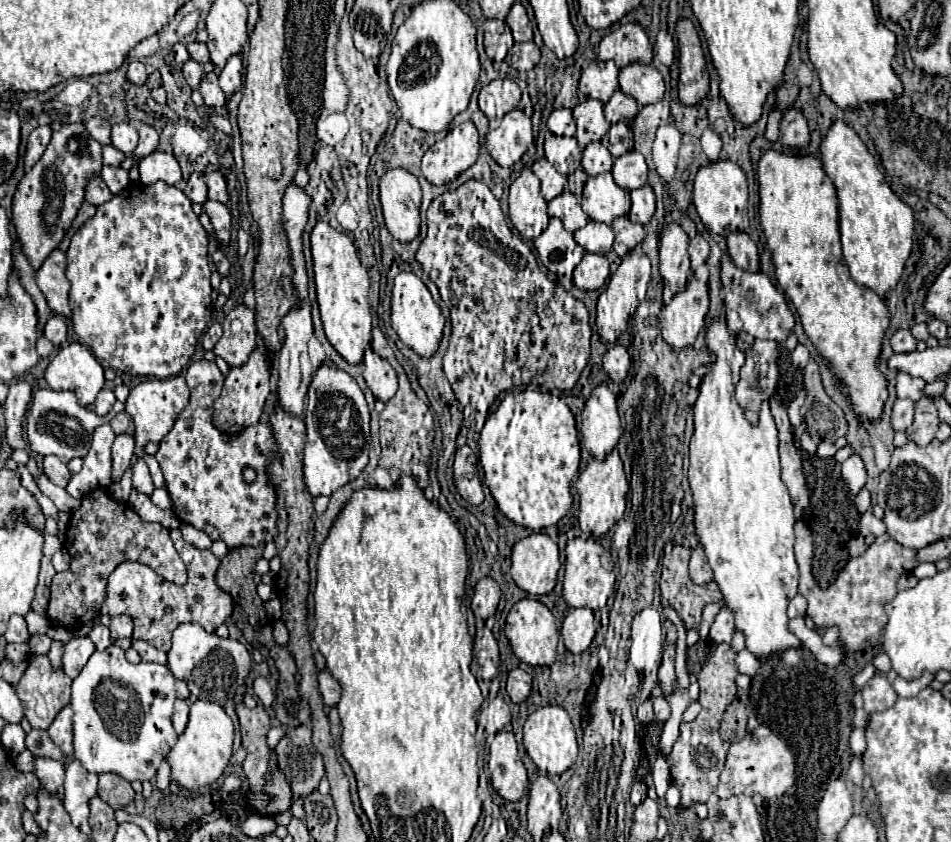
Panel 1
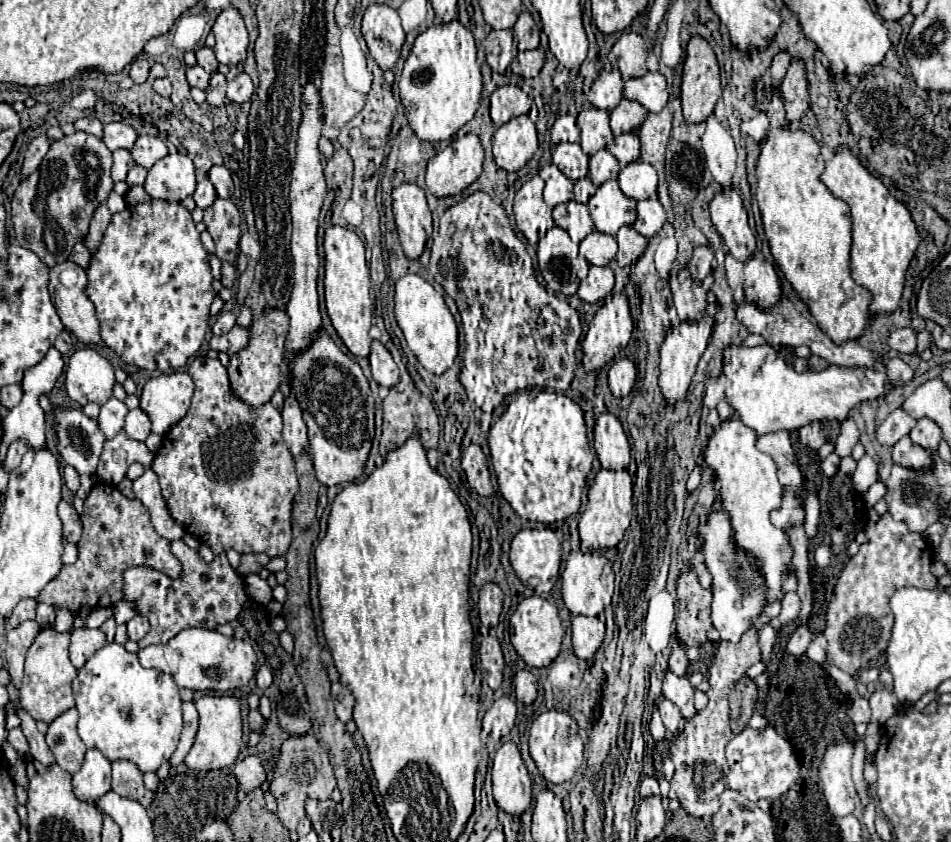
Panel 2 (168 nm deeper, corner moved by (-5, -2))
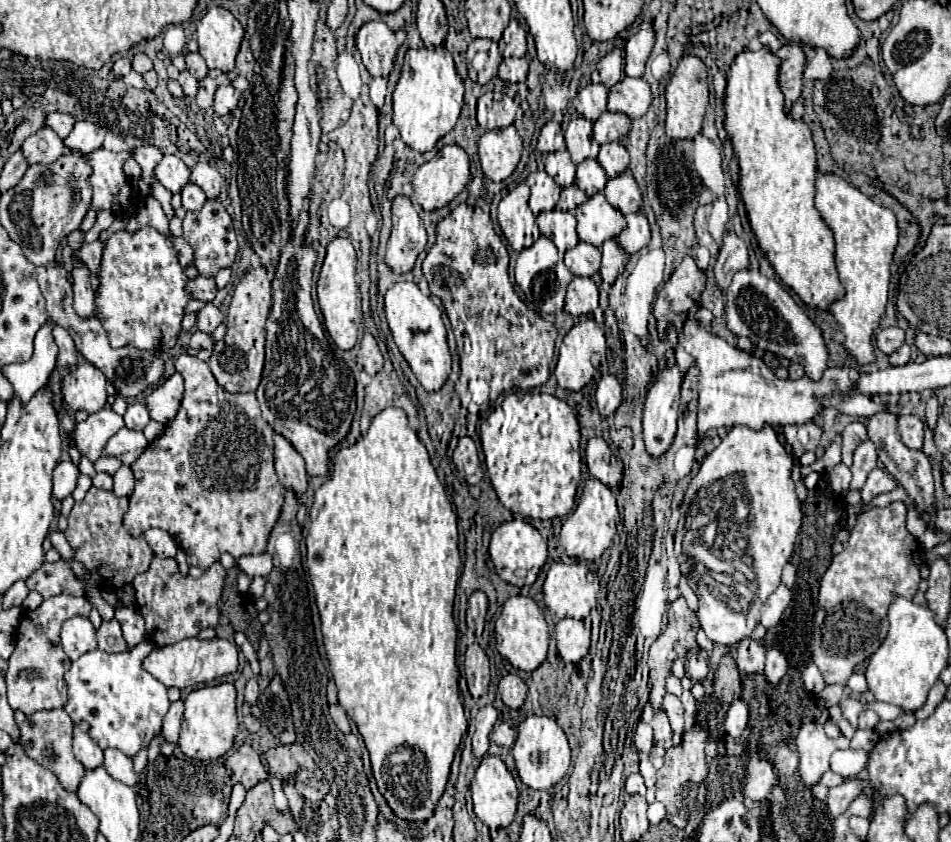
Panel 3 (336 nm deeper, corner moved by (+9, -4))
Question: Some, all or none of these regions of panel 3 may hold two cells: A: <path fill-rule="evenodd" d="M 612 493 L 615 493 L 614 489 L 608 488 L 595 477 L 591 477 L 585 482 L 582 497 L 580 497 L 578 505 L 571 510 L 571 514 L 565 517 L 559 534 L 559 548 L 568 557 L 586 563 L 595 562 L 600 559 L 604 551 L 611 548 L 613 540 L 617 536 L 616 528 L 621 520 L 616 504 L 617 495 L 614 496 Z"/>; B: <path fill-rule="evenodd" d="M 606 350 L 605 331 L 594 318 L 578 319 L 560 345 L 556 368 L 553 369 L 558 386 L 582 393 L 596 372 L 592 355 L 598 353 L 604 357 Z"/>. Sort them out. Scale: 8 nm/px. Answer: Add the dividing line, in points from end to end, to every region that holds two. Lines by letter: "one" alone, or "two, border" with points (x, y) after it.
A: one
B: one

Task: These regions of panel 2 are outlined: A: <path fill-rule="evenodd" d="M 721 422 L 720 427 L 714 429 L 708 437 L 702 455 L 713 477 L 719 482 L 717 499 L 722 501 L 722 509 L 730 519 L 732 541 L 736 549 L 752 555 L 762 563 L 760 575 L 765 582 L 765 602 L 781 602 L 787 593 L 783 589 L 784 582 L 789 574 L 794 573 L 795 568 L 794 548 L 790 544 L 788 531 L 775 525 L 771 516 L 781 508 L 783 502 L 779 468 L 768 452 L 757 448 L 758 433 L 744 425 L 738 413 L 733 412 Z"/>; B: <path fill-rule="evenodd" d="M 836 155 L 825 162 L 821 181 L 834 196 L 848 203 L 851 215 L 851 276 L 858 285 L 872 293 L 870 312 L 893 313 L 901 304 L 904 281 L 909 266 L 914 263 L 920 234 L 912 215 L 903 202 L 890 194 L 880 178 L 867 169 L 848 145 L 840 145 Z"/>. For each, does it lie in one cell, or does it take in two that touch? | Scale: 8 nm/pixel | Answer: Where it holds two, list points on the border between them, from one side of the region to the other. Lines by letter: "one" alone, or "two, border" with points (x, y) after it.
A: one
B: one

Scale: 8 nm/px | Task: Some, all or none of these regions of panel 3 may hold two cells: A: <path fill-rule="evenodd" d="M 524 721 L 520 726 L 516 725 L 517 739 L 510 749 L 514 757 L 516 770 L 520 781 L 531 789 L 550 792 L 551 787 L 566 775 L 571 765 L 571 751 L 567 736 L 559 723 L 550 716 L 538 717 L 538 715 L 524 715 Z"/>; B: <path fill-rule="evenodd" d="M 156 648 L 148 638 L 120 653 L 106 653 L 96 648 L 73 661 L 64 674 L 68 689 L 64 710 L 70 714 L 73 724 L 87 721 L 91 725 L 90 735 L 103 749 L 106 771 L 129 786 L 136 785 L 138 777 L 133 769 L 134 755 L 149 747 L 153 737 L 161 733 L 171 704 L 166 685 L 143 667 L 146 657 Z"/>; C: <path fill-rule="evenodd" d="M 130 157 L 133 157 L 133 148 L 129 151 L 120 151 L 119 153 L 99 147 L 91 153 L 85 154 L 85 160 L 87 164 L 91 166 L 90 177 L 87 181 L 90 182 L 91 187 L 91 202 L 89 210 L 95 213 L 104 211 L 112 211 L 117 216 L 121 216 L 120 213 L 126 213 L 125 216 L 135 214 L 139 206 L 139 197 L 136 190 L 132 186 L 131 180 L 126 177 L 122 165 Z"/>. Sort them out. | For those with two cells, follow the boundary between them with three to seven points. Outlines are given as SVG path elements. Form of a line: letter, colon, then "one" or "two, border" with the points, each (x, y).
A: one
B: two, border (103, 749), (107, 746), (120, 748), (133, 757)
C: one

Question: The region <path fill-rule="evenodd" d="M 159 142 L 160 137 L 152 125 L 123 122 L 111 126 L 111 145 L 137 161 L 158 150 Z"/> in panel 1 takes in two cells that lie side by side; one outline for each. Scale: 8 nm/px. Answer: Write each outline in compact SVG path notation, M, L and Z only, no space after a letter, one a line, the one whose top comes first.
M130 122L116 123L111 126L111 145L115 149L132 156L139 142L137 125Z
M139 124L137 125L139 142L132 153L132 156L137 160L144 159L150 153L158 150L160 137L157 130L152 125Z

